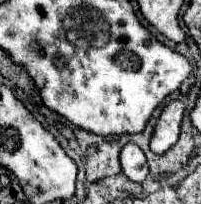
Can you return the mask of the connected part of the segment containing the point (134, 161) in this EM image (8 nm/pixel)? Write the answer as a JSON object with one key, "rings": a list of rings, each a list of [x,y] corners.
{"rings":[[[129,142],[123,146],[121,150],[121,168],[123,168],[123,174],[133,180],[133,182],[143,182],[145,176],[149,174],[149,166],[147,166],[147,158],[143,154],[143,150]]]}

